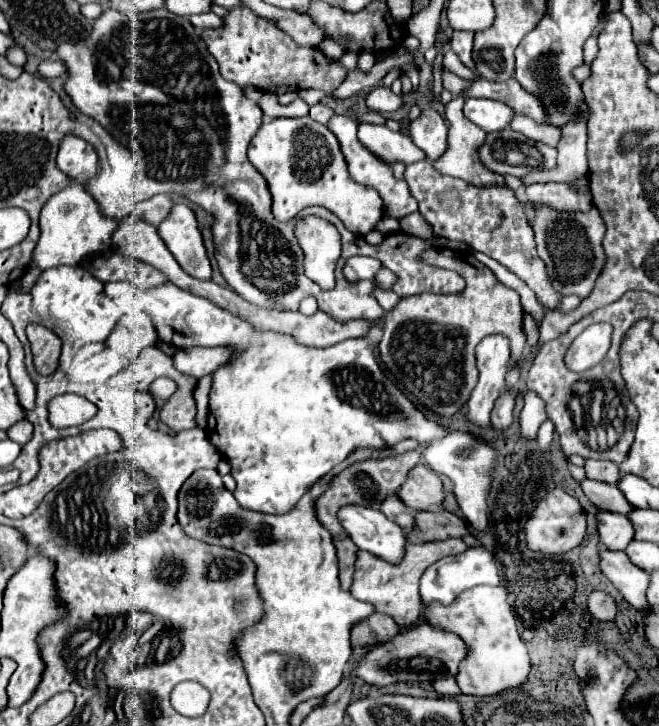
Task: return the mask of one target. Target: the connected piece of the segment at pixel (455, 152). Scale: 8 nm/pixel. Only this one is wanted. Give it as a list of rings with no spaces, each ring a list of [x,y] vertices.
[[[456,96],[452,98],[446,106],[444,106],[444,115],[448,122],[448,150],[432,162],[432,166],[440,172],[440,174],[448,174],[448,176],[454,176],[454,178],[460,178],[460,180],[466,180],[468,184],[474,184],[474,186],[490,186],[490,184],[504,184],[504,178],[500,174],[494,174],[490,172],[488,168],[484,168],[484,164],[478,160],[478,154],[476,154],[476,148],[484,142],[486,138],[486,132],[482,128],[478,128],[476,124],[472,124],[464,112],[462,112],[462,104],[464,104],[464,98],[462,96]]]

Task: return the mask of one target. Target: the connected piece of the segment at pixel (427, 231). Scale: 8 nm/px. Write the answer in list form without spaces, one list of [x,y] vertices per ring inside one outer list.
[[[418,212],[414,214],[408,214],[404,218],[400,218],[400,226],[406,234],[410,236],[418,236],[422,240],[430,240],[434,234],[432,234],[432,226],[428,226],[426,220],[422,220],[422,216]]]

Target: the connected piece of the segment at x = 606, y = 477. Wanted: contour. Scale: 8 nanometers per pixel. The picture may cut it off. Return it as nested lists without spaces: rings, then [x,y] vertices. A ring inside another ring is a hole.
[[[586,460],[584,470],[586,470],[588,478],[608,482],[608,484],[616,484],[620,478],[618,466],[612,462],[604,462],[604,460]]]

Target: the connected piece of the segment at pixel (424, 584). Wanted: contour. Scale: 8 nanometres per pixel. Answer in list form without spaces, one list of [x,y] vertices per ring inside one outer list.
[[[482,544],[468,546],[466,552],[456,554],[456,556],[446,556],[444,560],[438,560],[436,564],[426,568],[424,576],[420,578],[420,596],[422,596],[424,604],[428,604],[432,600],[438,600],[442,604],[450,604],[460,592],[464,592],[468,588],[474,588],[478,585],[504,585],[504,578],[499,573],[500,567],[494,555],[490,554]]]

